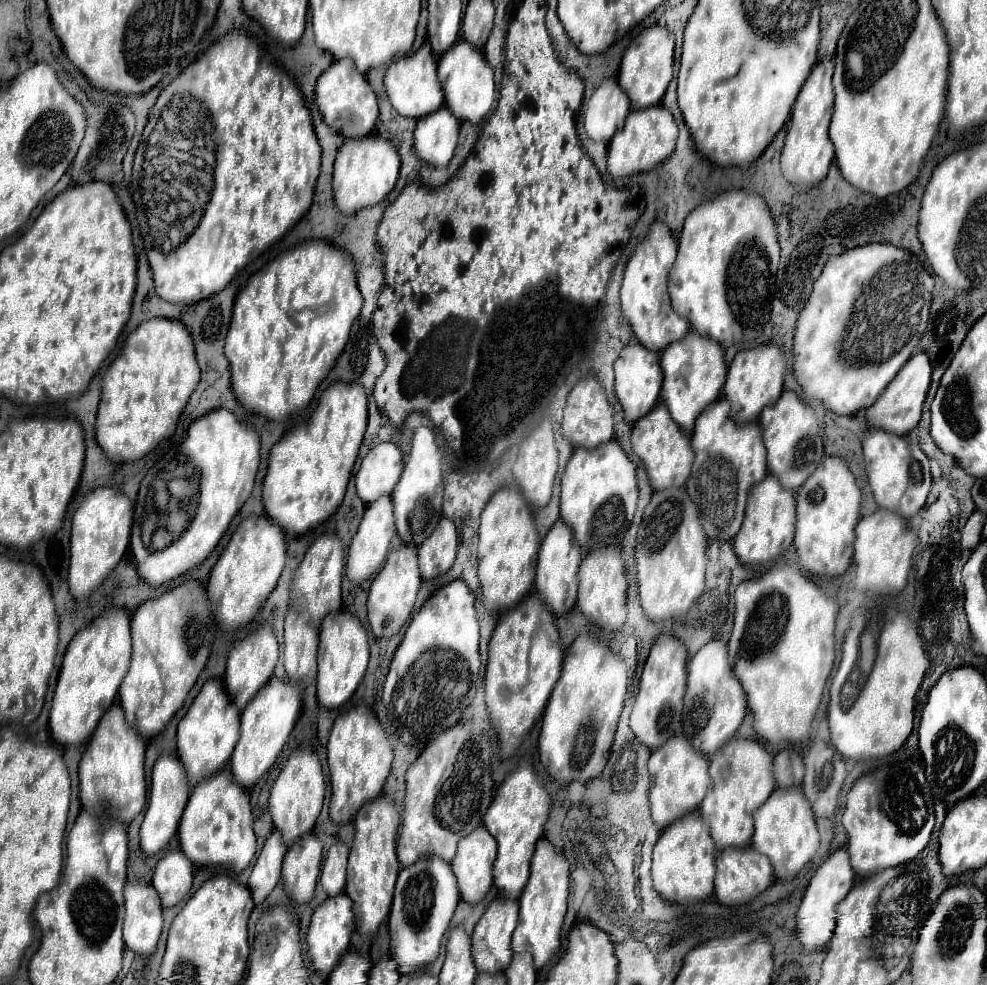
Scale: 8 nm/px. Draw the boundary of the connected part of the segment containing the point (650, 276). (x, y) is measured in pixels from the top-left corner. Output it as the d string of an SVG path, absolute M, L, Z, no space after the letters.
M653 222L647 236L637 240L623 272L623 284L621 284L623 316L631 324L637 340L645 348L655 352L663 350L675 340L681 340L689 330L687 318L673 312L667 294L667 274L675 262L675 256L677 256L677 240L673 240L669 228L663 222Z

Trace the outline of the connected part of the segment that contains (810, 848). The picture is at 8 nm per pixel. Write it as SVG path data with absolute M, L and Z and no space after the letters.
M777 788L767 798L767 802L753 814L755 834L753 846L773 862L775 878L791 880L817 852L819 832L815 826L815 816L803 788Z

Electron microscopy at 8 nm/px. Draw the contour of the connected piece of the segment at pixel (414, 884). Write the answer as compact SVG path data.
M425 856L415 864L401 868L395 884L393 906L389 912L391 956L397 966L427 966L435 962L439 956L441 938L451 922L457 902L459 890L451 872L451 864L437 856Z

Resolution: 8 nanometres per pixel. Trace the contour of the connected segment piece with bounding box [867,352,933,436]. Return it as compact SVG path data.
M919 352L913 358L909 358L909 362L899 370L897 378L893 378L893 382L885 388L885 394L881 394L881 398L877 398L877 402L871 408L867 408L867 424L871 428L889 430L899 436L905 436L907 432L911 432L921 418L921 408L929 390L931 372L933 372L931 360L925 352Z

